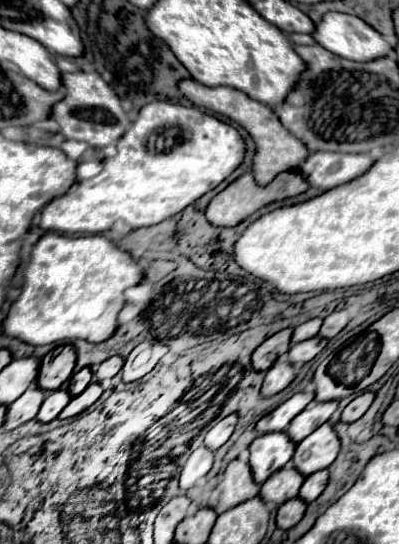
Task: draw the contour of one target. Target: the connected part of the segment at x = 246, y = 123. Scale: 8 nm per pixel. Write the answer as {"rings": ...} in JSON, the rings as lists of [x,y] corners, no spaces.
{"rings":[[[183,78],[179,82],[179,92],[197,108],[205,108],[211,110],[215,114],[221,114],[233,122],[237,122],[239,126],[243,126],[247,130],[247,134],[253,138],[255,142],[255,156],[253,156],[253,176],[259,184],[269,184],[269,180],[273,180],[281,170],[297,170],[297,166],[305,160],[305,156],[309,154],[305,150],[305,146],[301,146],[301,142],[297,142],[297,138],[293,138],[293,134],[289,134],[281,122],[277,122],[277,116],[273,114],[273,110],[257,100],[251,100],[247,94],[235,90],[235,88],[227,88],[227,86],[217,86],[217,88],[207,88],[191,78]]]}

